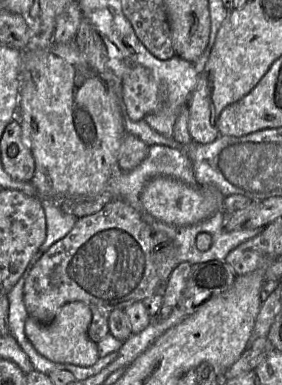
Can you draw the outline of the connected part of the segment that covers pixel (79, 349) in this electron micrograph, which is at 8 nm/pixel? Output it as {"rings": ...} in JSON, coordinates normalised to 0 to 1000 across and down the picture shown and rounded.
{"rings":[[[248,784],[220,795],[177,842],[145,842],[99,821],[89,836],[89,870],[124,909],[163,932],[195,943],[312,953],[355,930],[344,894],[309,868],[323,808],[291,784]]]}

